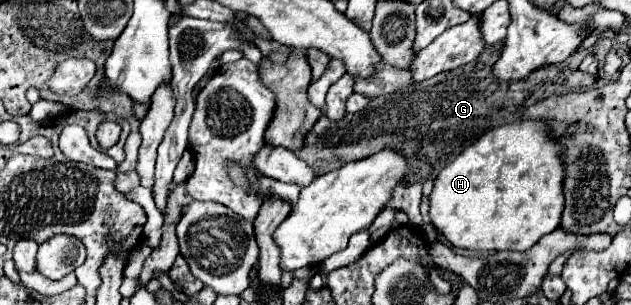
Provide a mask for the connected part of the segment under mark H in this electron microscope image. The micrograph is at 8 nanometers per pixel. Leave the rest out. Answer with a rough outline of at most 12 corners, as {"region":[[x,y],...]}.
{"region":[[545,120],[489,130],[437,174],[457,248],[529,250],[561,222]]}

